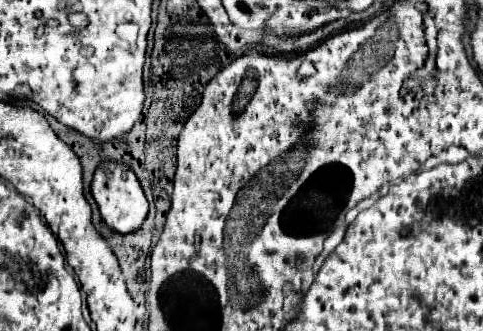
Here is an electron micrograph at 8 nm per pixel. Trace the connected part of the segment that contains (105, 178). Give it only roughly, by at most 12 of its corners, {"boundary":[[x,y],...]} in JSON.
{"boundary":[[99,163],[91,193],[121,235],[147,217],[147,197],[125,163]]}

